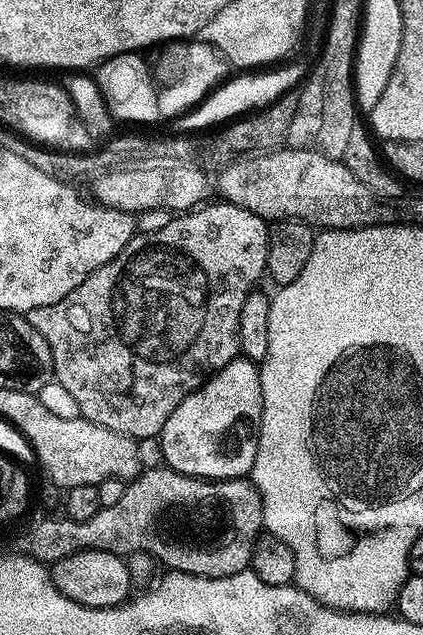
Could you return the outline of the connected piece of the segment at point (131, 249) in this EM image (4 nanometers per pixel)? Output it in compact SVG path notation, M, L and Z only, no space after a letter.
M221 203L222 205L203 204L193 211L183 212L181 215L171 216L168 227L151 233L138 233L104 267L92 271L76 291L64 295L60 303L48 303L48 307L32 307L24 316L40 335L44 335L44 343L52 351L53 380L74 400L77 416L86 421L96 423L100 427L108 427L112 431L122 433L126 437L143 439L142 437L157 438L162 432L164 423L168 423L168 415L180 407L180 403L193 389L198 389L213 373L219 373L229 361L233 361L240 353L240 315L241 308L250 293L259 288L258 280L267 276L266 260L270 246L270 225L266 218L256 215L239 205Z

